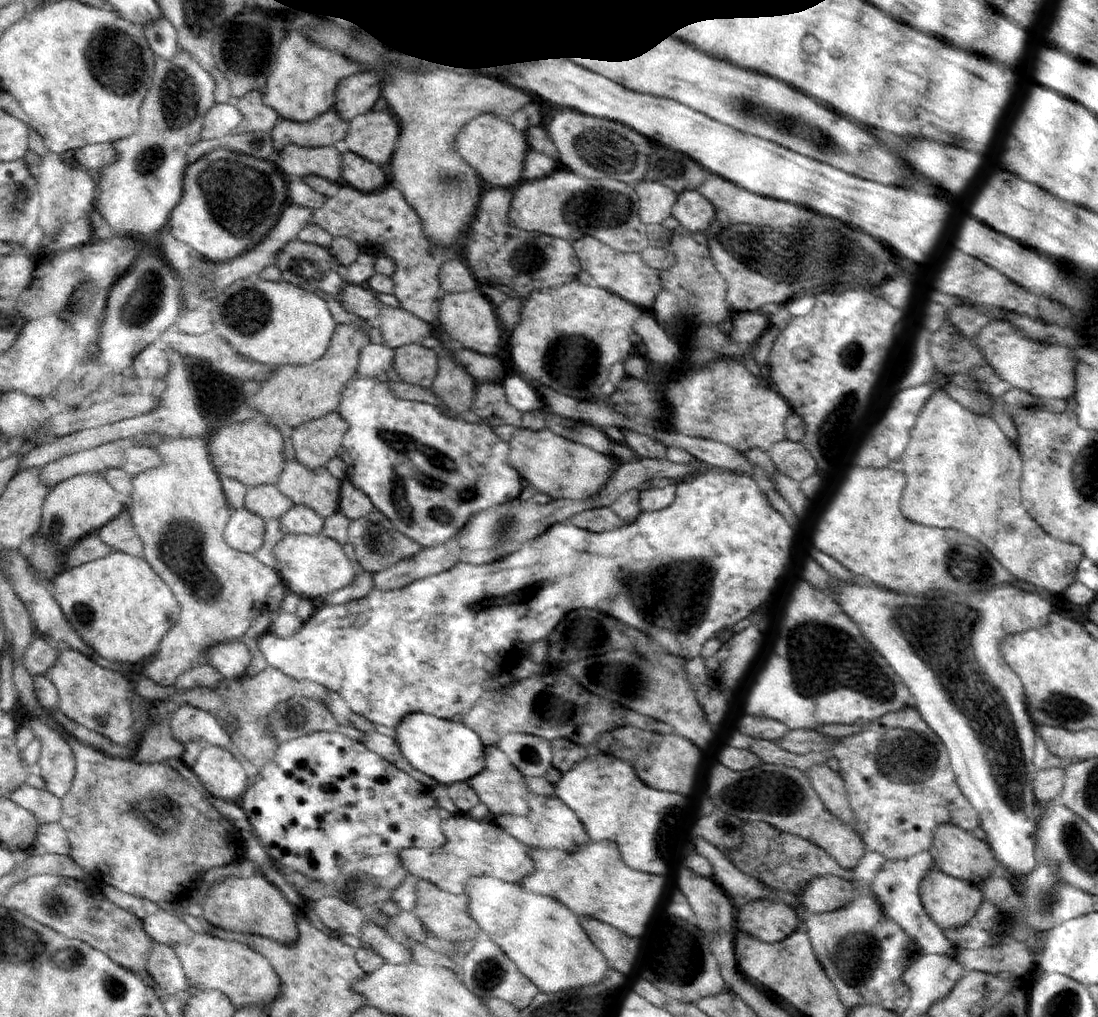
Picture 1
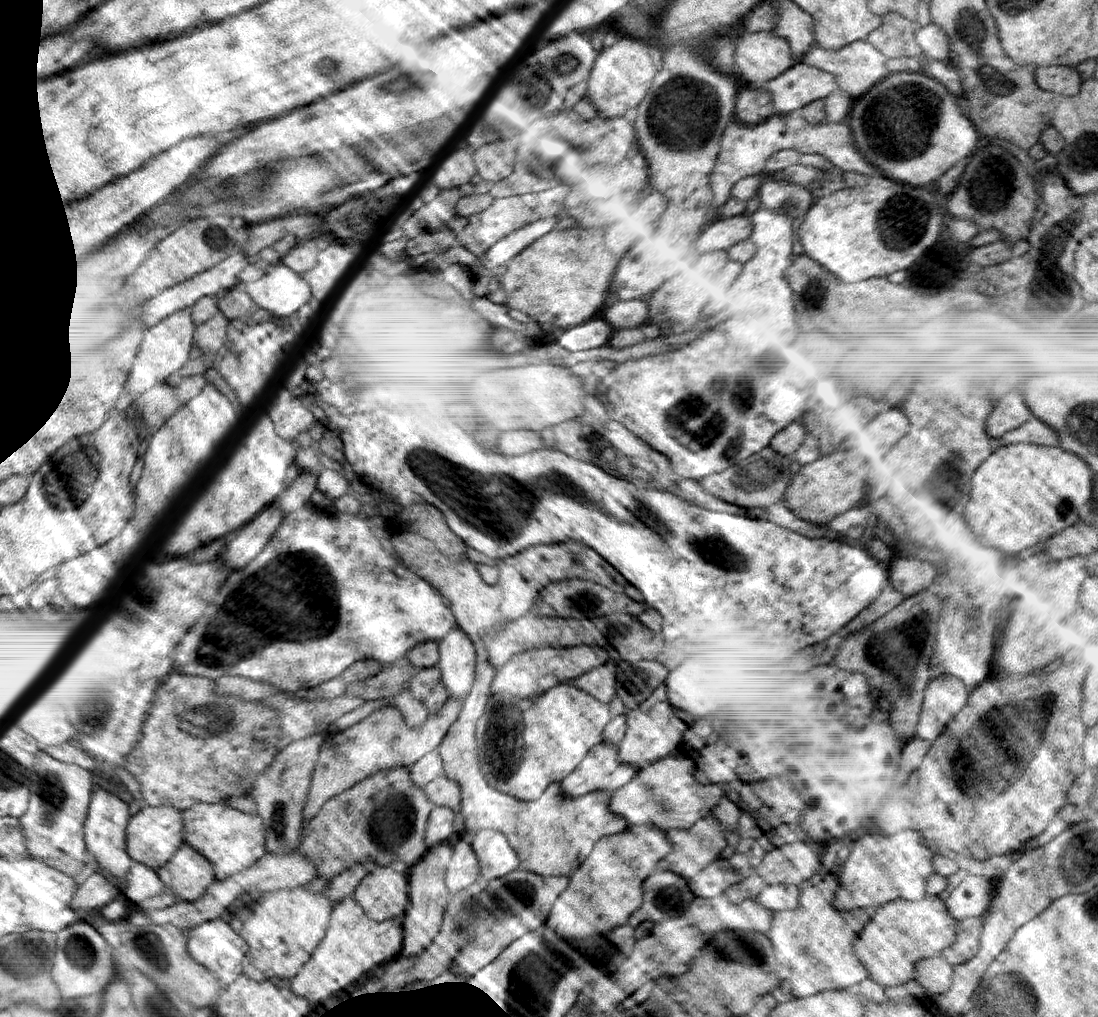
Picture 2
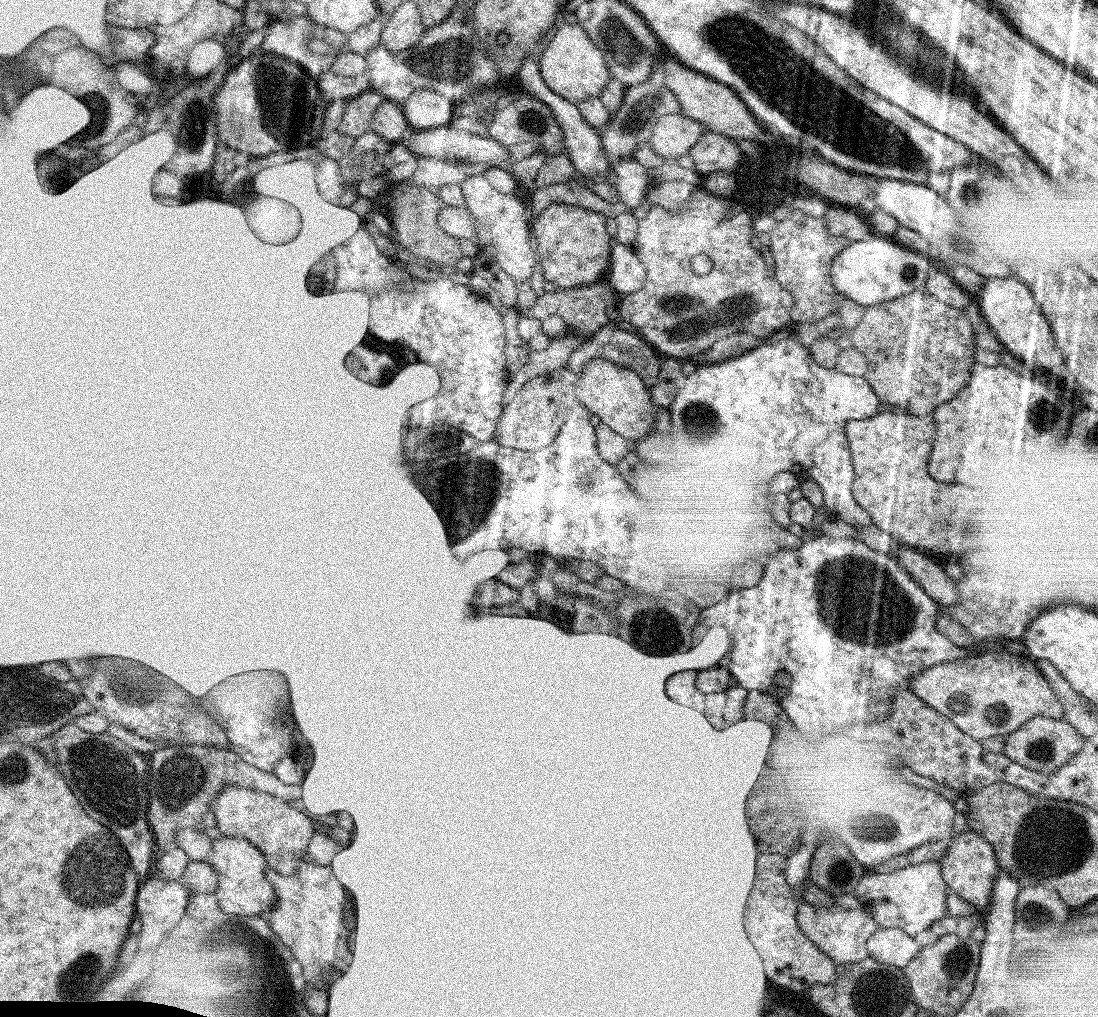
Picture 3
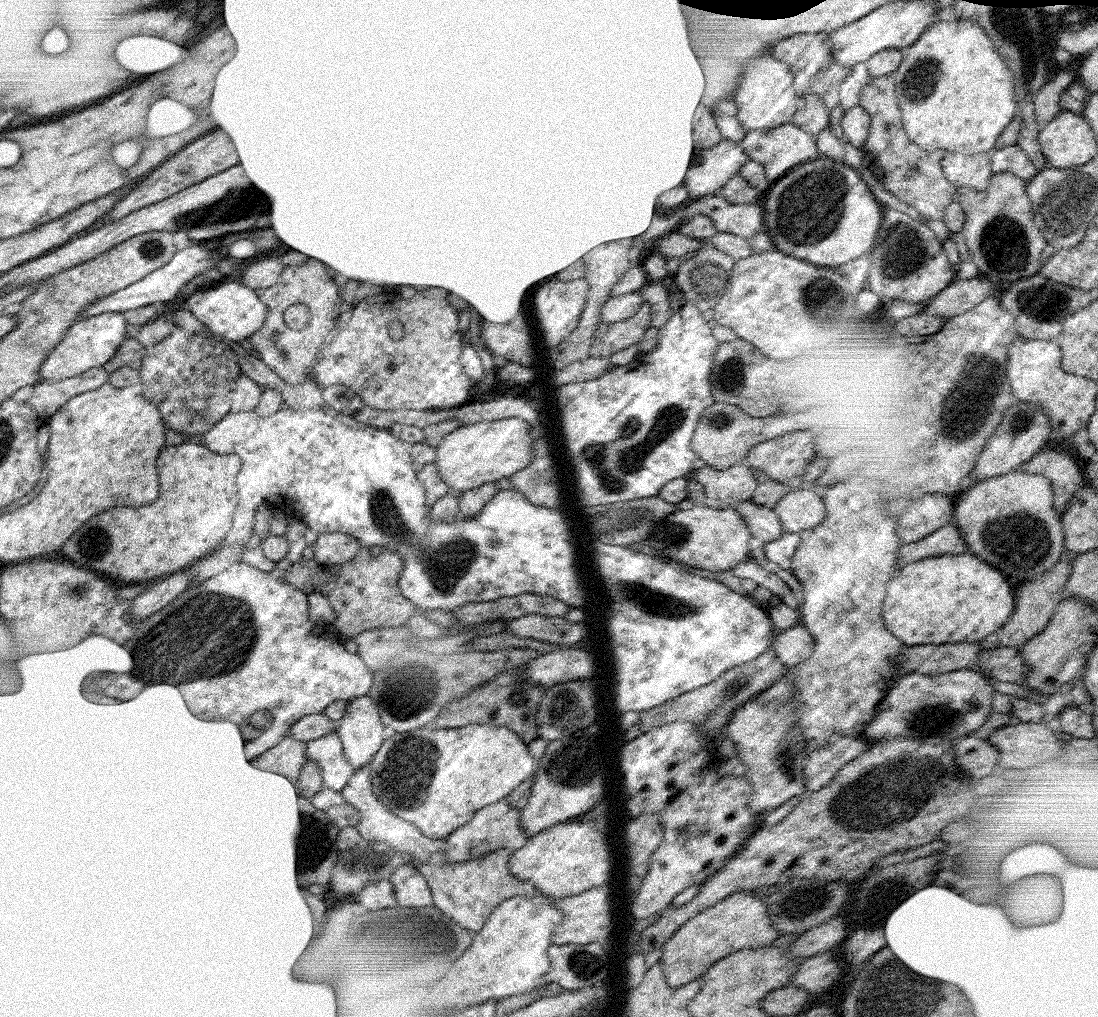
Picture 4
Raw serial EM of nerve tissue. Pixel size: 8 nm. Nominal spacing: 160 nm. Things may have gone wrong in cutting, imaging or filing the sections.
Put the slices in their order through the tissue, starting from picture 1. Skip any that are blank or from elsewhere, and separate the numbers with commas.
1, 2, 4, 3

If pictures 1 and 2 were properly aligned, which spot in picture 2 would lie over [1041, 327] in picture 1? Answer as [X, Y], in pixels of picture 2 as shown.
[125, 311]

